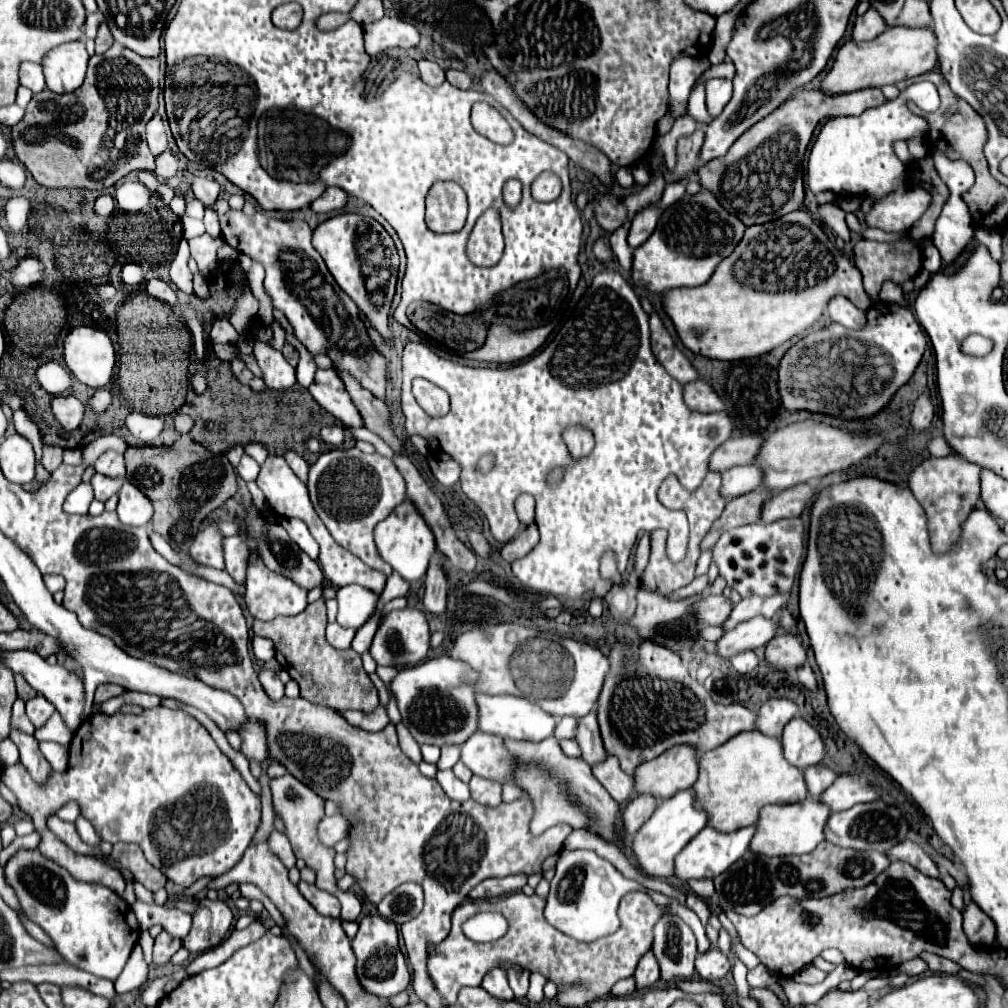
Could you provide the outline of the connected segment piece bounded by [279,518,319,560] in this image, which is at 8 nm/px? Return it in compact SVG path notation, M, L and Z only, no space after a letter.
M281 518L279 524L289 532L291 540L313 560L317 560L319 556L319 544L311 538L311 532L307 528L305 522L301 522L299 518Z

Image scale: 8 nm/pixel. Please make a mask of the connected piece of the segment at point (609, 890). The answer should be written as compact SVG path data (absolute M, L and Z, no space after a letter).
M563 850L557 860L557 872L551 880L551 892L545 906L545 918L559 932L579 940L591 942L619 930L619 902L641 884L627 880L611 862L597 856L593 850Z

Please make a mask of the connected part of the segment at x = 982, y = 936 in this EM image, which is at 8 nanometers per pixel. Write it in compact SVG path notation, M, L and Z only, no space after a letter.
M971 902L963 912L963 930L971 944L989 946L995 940L995 924L989 916L981 912L981 908Z

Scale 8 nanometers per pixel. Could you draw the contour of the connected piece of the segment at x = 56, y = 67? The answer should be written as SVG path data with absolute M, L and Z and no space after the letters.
M67 42L61 44L43 58L43 74L47 88L57 94L67 94L77 90L85 80L89 54L85 42Z

